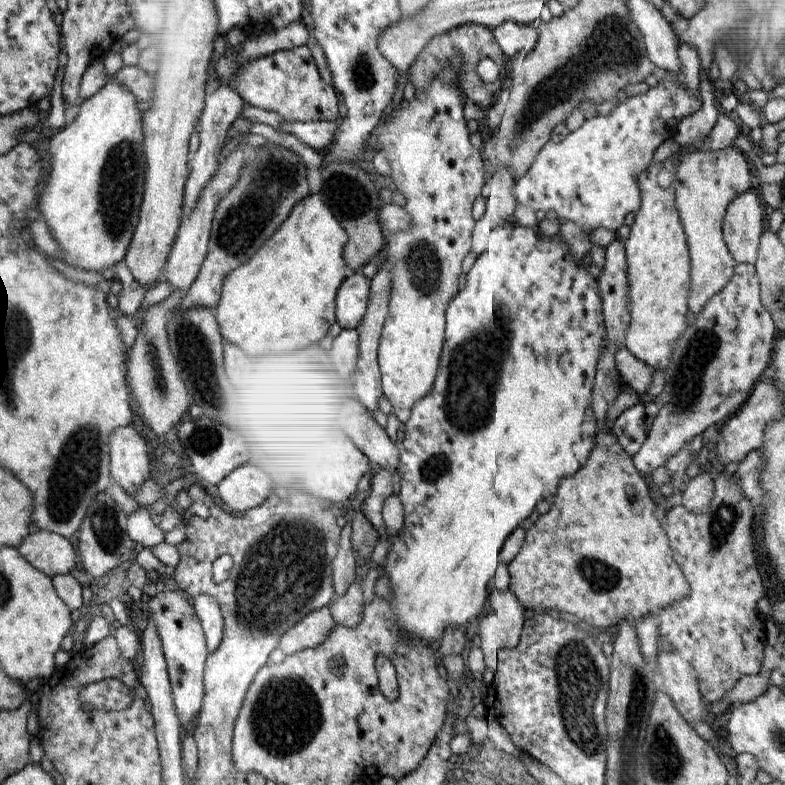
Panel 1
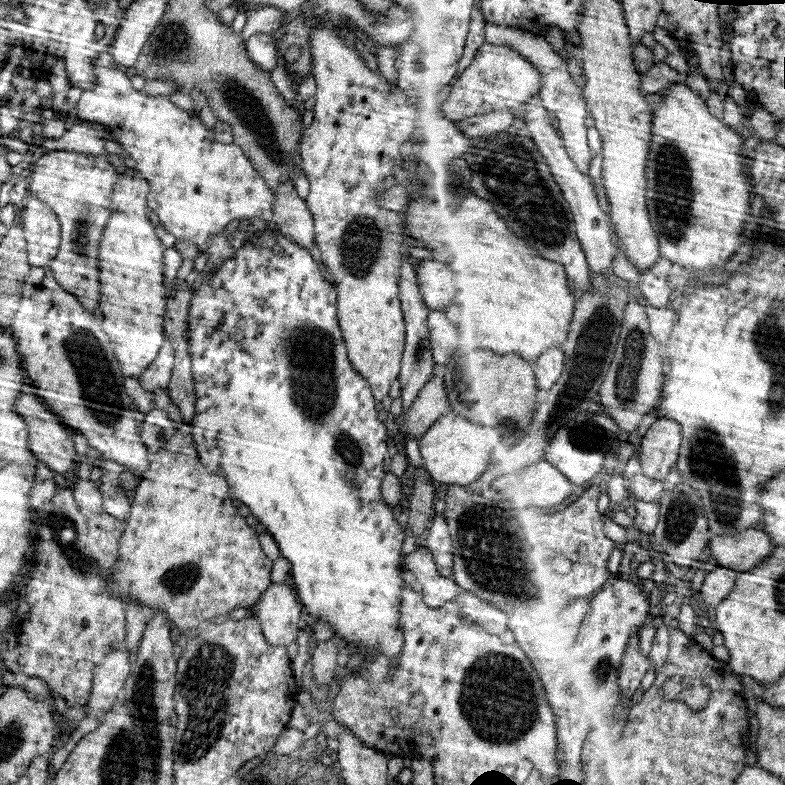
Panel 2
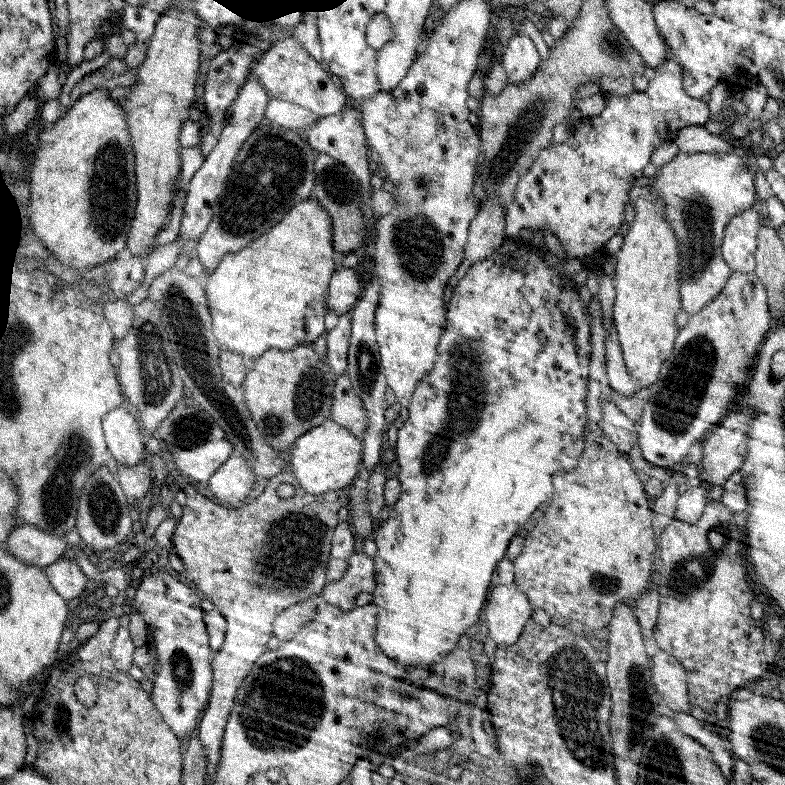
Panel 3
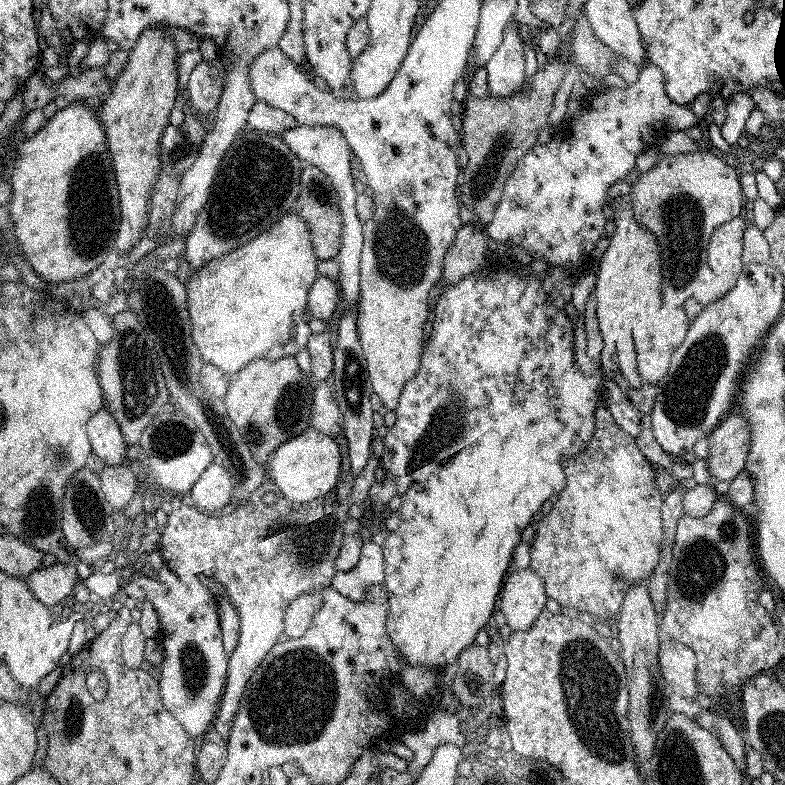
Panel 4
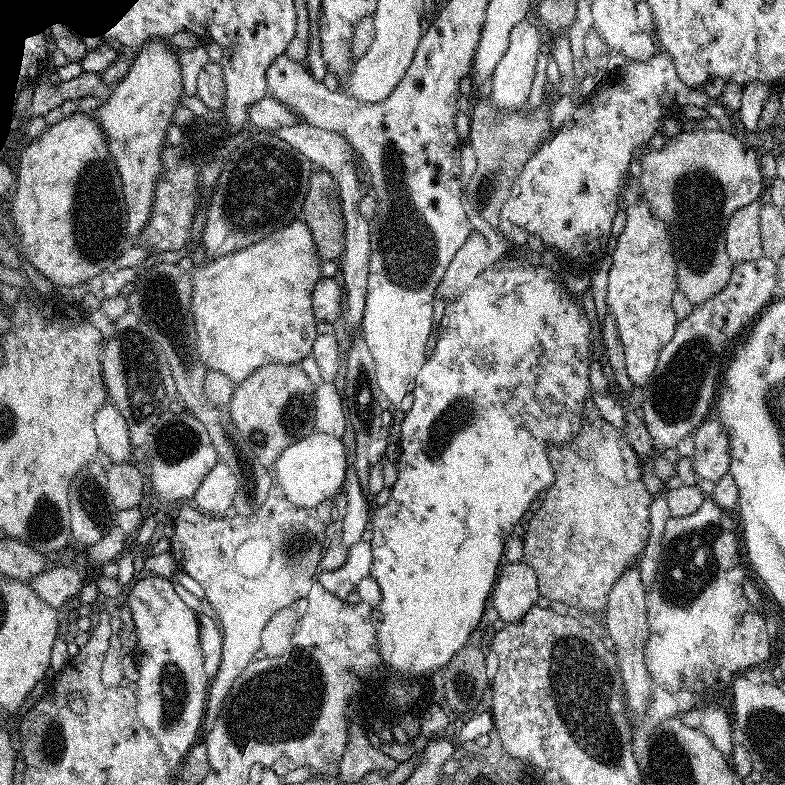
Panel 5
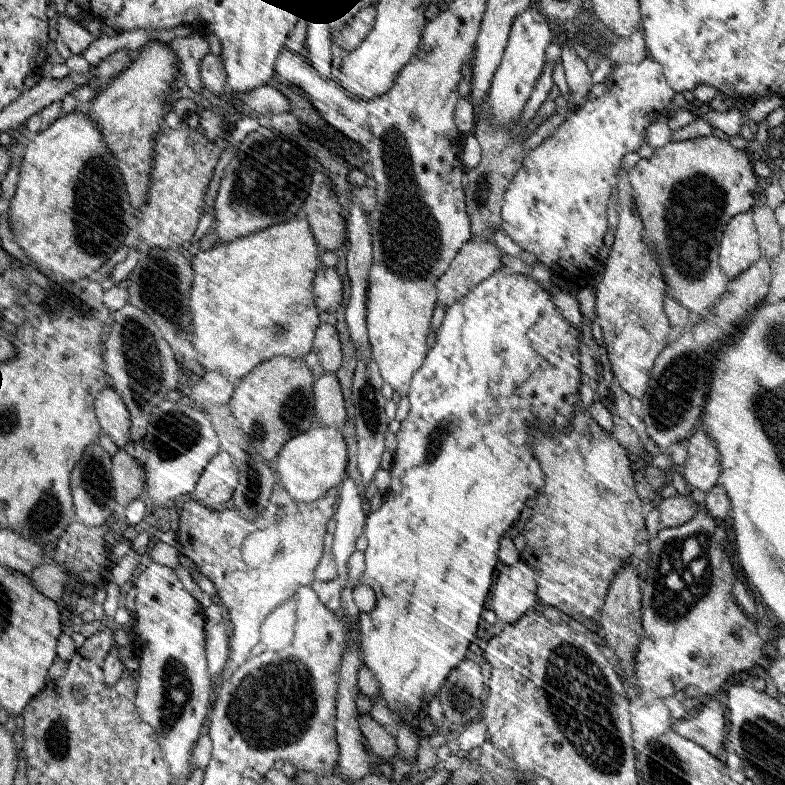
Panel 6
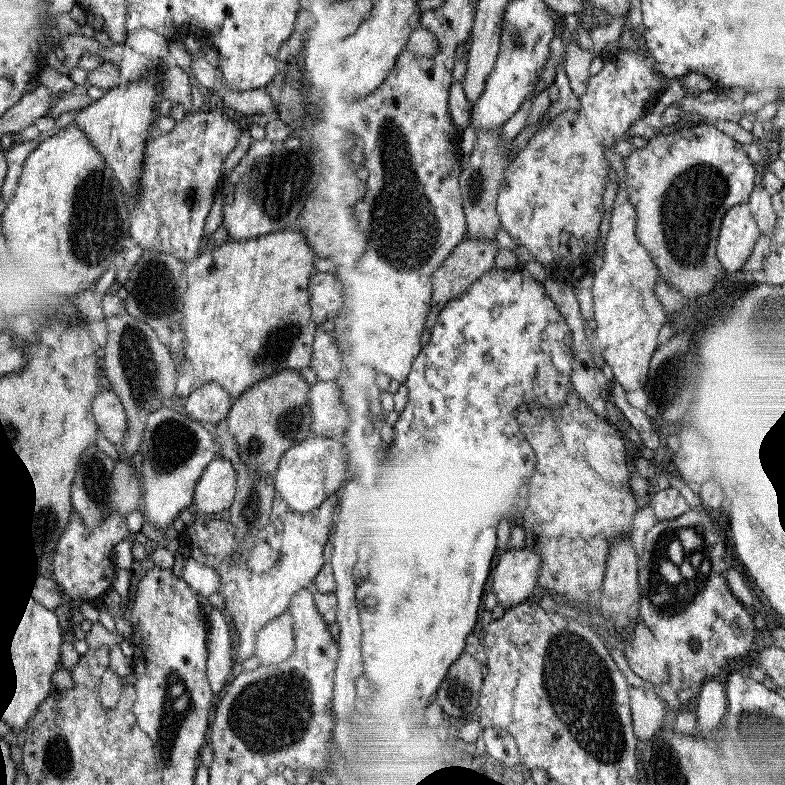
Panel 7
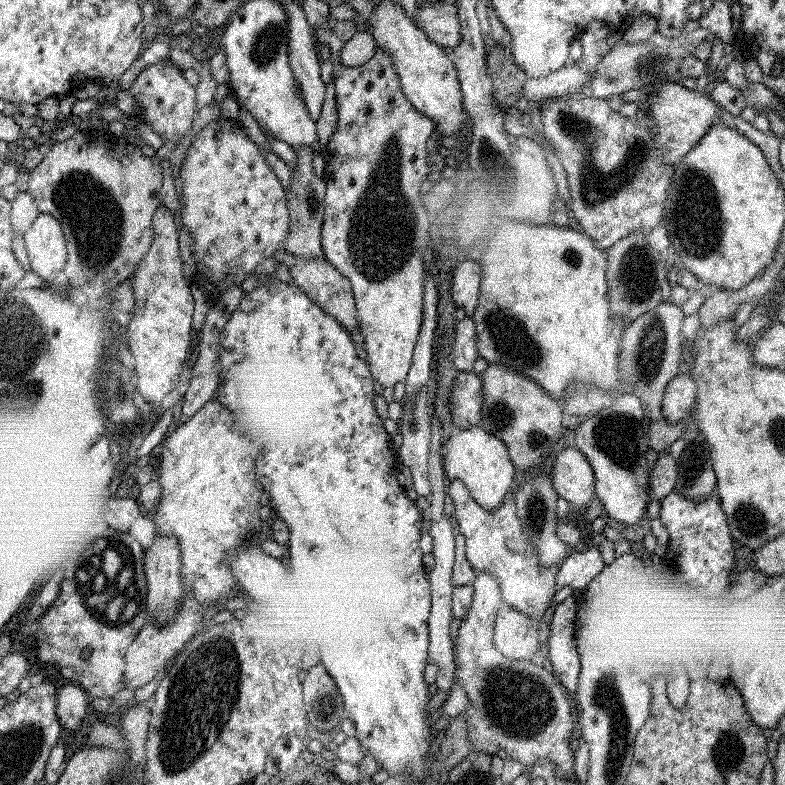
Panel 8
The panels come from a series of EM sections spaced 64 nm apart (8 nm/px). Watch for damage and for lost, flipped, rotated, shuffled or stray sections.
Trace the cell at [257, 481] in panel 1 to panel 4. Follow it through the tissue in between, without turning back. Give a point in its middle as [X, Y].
[213, 490]

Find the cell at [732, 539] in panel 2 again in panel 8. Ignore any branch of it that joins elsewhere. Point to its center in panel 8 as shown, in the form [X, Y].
[782, 554]

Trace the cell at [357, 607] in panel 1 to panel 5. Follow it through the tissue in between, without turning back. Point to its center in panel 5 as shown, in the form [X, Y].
[339, 583]

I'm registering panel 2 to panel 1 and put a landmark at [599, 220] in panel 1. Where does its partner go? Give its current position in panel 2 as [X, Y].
[185, 225]

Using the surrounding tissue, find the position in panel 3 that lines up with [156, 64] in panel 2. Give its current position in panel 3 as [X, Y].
[627, 70]

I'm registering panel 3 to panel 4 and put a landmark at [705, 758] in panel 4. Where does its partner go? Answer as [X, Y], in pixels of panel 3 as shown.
[691, 765]

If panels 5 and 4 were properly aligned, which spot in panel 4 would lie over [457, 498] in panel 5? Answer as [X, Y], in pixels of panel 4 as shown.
[467, 500]

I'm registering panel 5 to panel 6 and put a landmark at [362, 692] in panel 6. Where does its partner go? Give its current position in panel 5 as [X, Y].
[366, 683]

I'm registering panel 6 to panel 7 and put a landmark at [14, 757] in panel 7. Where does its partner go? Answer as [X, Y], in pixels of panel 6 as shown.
[13, 748]

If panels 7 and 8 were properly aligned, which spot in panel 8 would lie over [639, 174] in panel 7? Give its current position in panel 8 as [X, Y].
[144, 183]

